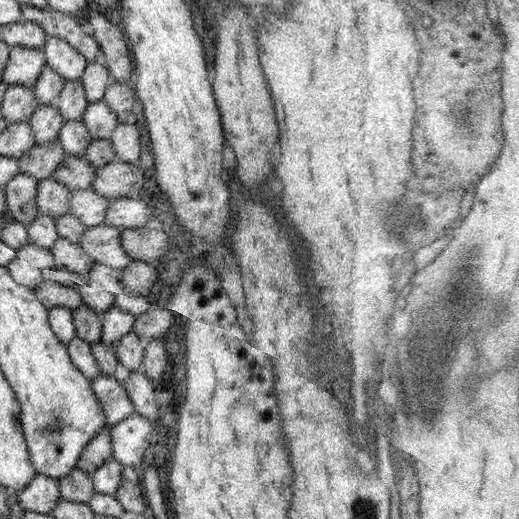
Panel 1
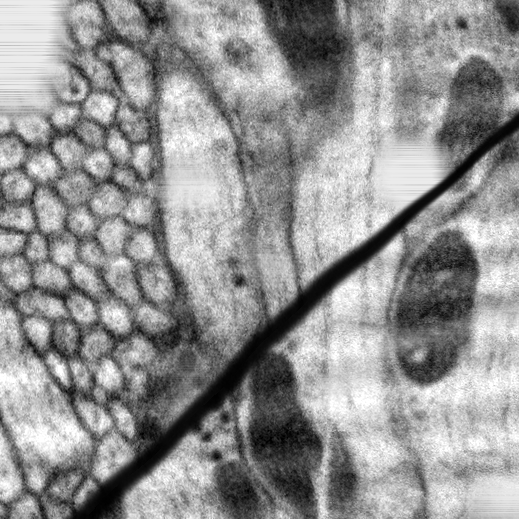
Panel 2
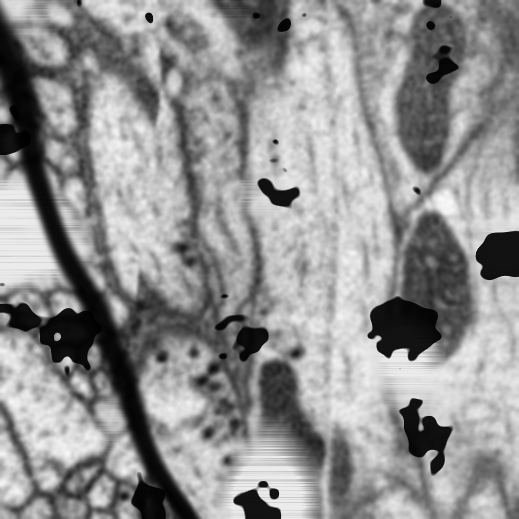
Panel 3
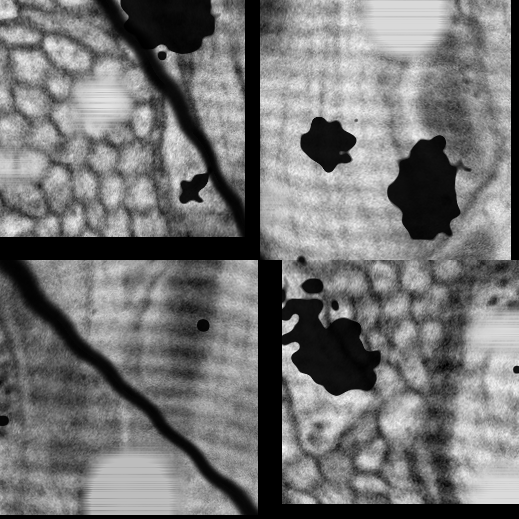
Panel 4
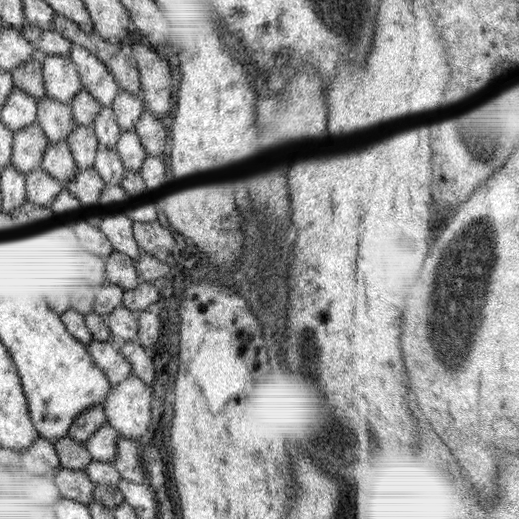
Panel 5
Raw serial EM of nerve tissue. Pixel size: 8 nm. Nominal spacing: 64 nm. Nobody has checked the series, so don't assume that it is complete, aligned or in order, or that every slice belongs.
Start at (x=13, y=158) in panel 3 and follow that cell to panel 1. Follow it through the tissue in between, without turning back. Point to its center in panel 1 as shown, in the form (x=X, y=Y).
(x=19, y=104)

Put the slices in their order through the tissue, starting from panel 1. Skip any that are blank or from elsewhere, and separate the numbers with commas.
1, 4, 5, 3, 2

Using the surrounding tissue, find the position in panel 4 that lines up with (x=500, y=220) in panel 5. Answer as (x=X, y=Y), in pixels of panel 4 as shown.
(x=501, y=226)

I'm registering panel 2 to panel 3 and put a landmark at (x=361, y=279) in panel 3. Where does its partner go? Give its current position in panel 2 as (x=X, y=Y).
(x=359, y=282)

